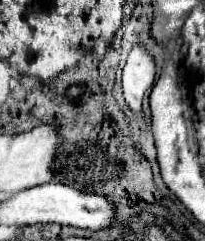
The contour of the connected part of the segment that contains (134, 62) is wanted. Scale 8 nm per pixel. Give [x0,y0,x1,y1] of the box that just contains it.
[123,42,155,112]

